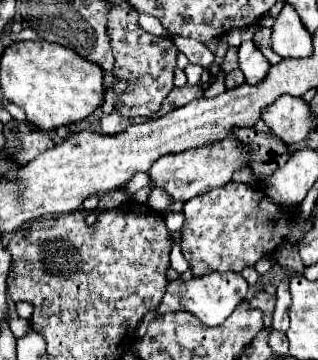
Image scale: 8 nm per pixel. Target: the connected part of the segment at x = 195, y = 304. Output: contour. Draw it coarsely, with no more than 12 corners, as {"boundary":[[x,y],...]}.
{"boundary":[[210,272],[188,282],[172,280],[150,318],[186,310],[202,324],[222,324],[246,298],[236,272]]}

